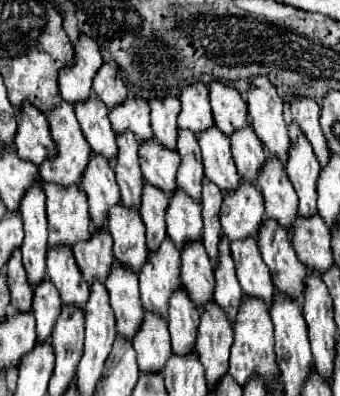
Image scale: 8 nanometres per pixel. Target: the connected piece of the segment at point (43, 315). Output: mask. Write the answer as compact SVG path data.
M45 277L39 285L35 285L33 305L31 305L31 311L37 319L37 339L39 341L45 341L51 335L51 329L59 317L59 309L61 309L59 291Z

